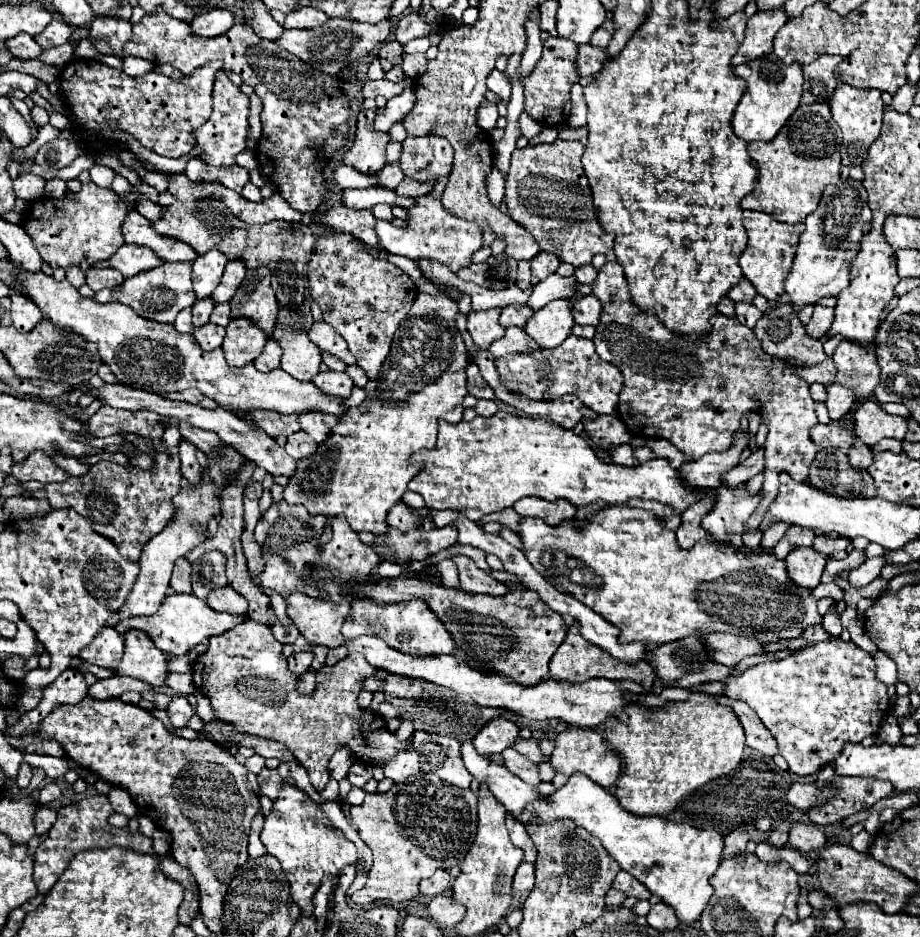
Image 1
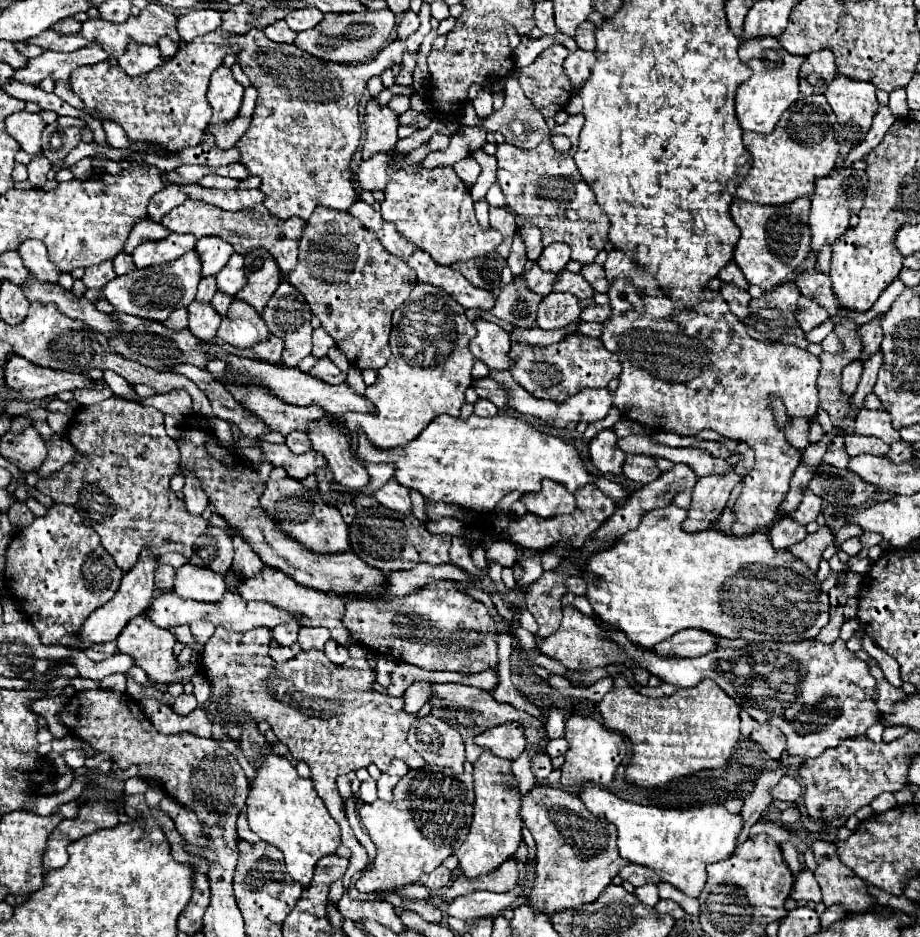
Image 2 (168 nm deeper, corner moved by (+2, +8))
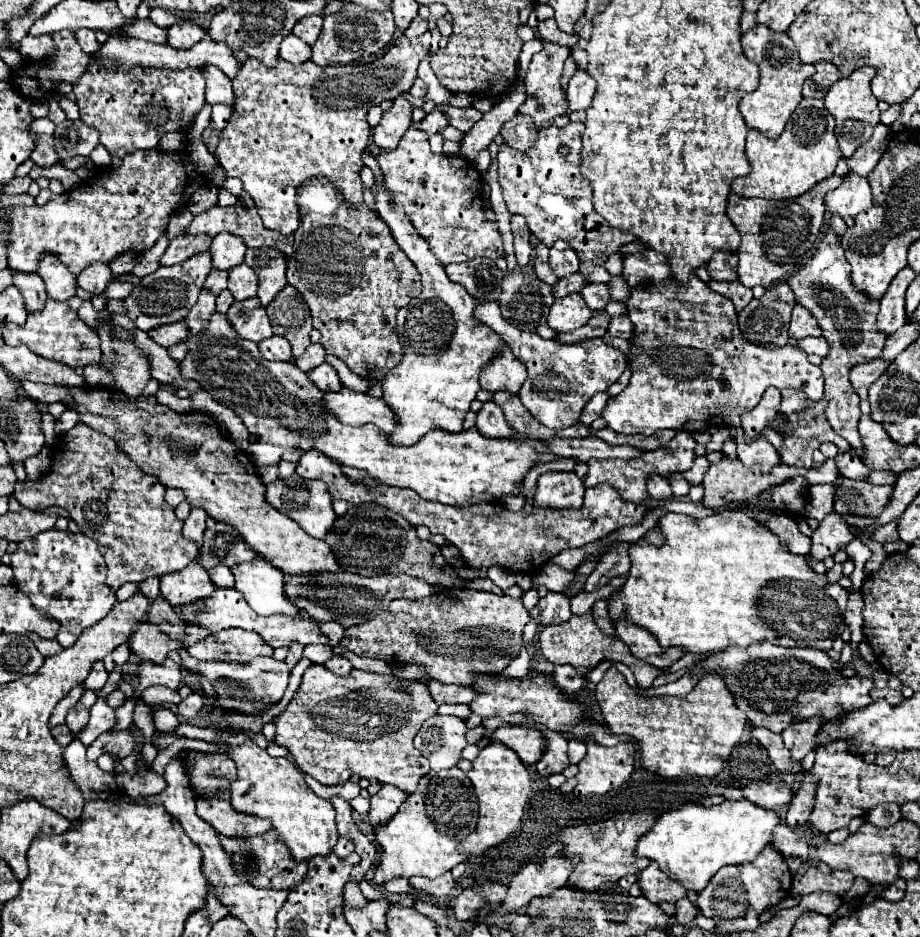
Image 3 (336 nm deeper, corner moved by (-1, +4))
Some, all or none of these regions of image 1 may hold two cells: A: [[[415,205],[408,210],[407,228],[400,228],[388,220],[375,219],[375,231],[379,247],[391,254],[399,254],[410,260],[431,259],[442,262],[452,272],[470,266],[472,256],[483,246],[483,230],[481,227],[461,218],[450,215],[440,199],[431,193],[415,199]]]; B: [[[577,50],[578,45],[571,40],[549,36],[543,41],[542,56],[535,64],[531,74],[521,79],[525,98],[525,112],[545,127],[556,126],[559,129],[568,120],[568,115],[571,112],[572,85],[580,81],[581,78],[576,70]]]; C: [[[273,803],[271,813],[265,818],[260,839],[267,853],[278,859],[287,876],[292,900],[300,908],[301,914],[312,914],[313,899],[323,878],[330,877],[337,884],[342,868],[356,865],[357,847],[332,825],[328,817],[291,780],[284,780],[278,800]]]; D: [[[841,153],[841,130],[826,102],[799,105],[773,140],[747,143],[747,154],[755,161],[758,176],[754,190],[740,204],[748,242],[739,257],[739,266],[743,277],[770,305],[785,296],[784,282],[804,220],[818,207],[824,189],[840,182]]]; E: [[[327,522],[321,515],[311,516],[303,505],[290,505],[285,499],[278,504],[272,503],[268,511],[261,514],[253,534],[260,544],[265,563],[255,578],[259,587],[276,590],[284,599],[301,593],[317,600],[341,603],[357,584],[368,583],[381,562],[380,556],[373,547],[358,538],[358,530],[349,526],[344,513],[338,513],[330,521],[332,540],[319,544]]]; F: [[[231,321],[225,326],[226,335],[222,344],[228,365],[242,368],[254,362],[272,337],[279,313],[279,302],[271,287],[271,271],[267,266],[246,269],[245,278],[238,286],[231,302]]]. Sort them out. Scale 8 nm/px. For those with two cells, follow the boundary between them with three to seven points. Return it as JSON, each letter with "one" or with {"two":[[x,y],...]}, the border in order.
{"A":"one","B":"one","C":"one","D":{"two":[[743,211],[755,209],[763,211],[779,221],[801,224]]},"E":"one","F":{"two":[[231,319],[234,317],[245,317],[268,337]]}}

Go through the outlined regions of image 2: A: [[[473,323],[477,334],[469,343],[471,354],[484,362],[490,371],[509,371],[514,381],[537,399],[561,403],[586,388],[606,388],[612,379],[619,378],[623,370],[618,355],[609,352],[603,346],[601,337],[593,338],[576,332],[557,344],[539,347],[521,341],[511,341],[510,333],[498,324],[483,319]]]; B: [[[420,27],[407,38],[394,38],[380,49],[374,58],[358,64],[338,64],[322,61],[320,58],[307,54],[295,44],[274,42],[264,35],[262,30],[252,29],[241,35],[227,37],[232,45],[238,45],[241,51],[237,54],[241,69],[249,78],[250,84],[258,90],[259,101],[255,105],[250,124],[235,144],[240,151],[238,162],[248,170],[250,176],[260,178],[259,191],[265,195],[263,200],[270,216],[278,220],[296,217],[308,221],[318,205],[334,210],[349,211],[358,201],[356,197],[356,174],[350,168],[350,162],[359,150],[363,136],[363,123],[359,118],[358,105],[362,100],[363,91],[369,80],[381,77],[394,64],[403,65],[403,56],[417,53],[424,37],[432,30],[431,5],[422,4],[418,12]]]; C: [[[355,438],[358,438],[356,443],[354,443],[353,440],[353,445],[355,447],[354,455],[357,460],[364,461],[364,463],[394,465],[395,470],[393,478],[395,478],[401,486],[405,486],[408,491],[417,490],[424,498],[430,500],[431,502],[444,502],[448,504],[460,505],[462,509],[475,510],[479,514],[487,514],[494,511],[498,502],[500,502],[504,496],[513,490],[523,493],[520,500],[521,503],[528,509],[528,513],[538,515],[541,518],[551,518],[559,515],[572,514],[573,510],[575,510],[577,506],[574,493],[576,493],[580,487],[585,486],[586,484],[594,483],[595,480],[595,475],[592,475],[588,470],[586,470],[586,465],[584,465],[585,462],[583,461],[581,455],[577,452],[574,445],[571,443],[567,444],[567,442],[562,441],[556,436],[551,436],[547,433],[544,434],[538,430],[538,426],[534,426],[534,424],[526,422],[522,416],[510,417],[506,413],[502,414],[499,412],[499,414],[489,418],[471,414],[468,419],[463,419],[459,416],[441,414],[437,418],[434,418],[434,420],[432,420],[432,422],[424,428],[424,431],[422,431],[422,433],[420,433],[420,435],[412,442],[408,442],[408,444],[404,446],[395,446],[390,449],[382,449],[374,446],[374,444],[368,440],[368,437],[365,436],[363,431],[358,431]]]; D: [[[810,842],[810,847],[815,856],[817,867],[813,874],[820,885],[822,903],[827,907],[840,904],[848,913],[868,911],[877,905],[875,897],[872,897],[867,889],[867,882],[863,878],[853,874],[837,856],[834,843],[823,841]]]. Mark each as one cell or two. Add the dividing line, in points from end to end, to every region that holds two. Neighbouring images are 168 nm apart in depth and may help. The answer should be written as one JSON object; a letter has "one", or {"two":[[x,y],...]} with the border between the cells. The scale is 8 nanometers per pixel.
{"A":{"two":[[511,341],[508,355],[513,360],[509,370]]},"B":"one","C":{"two":[[573,493],[558,481],[545,479],[537,491],[523,494]]},"D":"one"}

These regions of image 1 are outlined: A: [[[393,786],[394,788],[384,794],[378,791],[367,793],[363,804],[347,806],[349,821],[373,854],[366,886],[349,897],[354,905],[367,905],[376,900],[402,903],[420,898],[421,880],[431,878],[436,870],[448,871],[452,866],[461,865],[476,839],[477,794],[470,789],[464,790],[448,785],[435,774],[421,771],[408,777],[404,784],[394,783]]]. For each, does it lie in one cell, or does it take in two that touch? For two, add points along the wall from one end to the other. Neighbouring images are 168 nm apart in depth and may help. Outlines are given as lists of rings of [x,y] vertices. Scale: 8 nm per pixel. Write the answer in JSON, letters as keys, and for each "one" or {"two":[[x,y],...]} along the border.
{"A":"one"}

